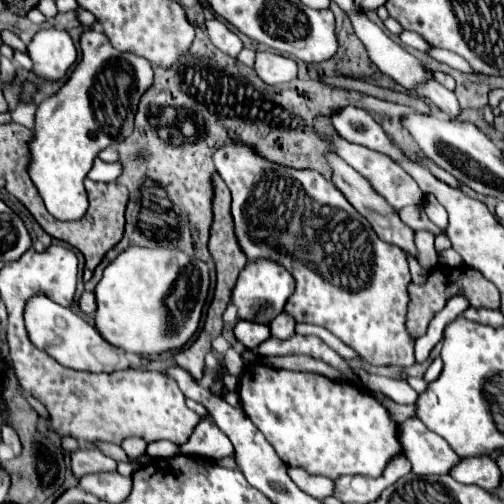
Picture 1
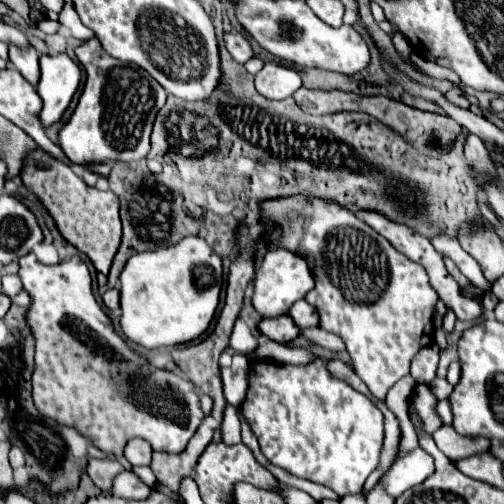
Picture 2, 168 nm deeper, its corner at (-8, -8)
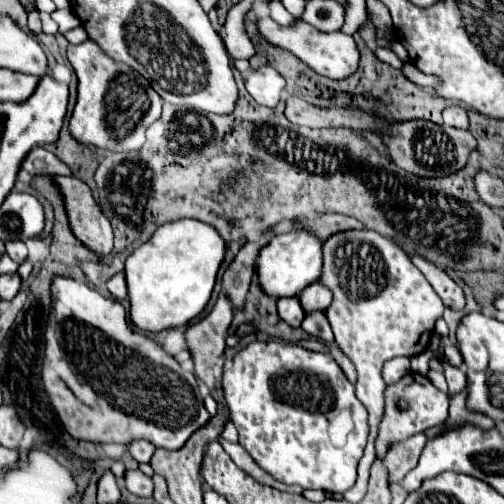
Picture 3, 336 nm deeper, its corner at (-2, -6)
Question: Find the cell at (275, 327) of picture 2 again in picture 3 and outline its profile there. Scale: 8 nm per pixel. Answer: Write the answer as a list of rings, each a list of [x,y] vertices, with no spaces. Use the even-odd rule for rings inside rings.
[[[298,296],[280,298],[278,300],[278,314],[284,322],[288,322],[294,328],[298,328],[302,324],[302,318],[306,316],[306,312],[302,310],[302,304],[298,302]]]

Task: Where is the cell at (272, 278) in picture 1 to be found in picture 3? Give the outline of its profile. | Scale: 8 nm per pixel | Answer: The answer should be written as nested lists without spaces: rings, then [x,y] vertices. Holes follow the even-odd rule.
[[[306,228],[274,234],[274,238],[260,250],[260,256],[258,256],[258,278],[260,278],[262,290],[276,298],[296,296],[308,284],[318,280],[322,270],[322,242],[324,240],[316,238]]]

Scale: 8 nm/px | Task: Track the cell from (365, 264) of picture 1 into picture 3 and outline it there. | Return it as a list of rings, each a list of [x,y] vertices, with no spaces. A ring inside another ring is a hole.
[[[348,230],[330,236],[324,242],[324,268],[320,282],[334,292],[334,300],[326,308],[326,316],[334,330],[336,344],[358,370],[356,396],[370,416],[370,436],[358,464],[358,480],[342,494],[348,502],[360,502],[368,490],[370,466],[376,460],[374,442],[384,410],[386,388],[380,376],[382,366],[394,356],[410,358],[422,354],[430,344],[436,320],[444,314],[444,304],[402,246],[374,230]]]

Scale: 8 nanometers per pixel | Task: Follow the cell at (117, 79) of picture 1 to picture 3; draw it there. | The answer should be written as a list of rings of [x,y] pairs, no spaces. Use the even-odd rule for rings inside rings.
[[[86,40],[76,46],[68,46],[68,60],[78,76],[78,100],[70,116],[72,136],[82,144],[94,144],[96,148],[104,148],[112,152],[138,150],[146,140],[144,136],[146,128],[160,118],[160,110],[162,110],[162,98],[156,94],[156,90],[152,90],[150,82],[146,82],[146,78],[136,70],[132,70],[128,64],[108,58],[108,54],[100,50],[100,46],[94,44],[92,40]]]

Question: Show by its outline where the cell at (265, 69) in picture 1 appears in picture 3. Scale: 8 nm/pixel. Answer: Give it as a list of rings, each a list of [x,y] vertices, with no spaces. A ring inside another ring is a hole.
[[[260,66],[256,72],[252,72],[246,80],[248,94],[260,104],[274,108],[280,102],[282,90],[284,90],[284,78],[272,68],[272,66]]]

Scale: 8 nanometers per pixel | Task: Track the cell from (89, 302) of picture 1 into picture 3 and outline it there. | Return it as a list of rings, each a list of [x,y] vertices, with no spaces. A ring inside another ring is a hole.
[[[118,272],[118,274],[114,274],[110,280],[108,280],[108,290],[112,292],[112,296],[116,298],[116,300],[124,300],[126,296],[128,296],[128,290],[126,290],[126,276],[124,276],[124,272]]]

